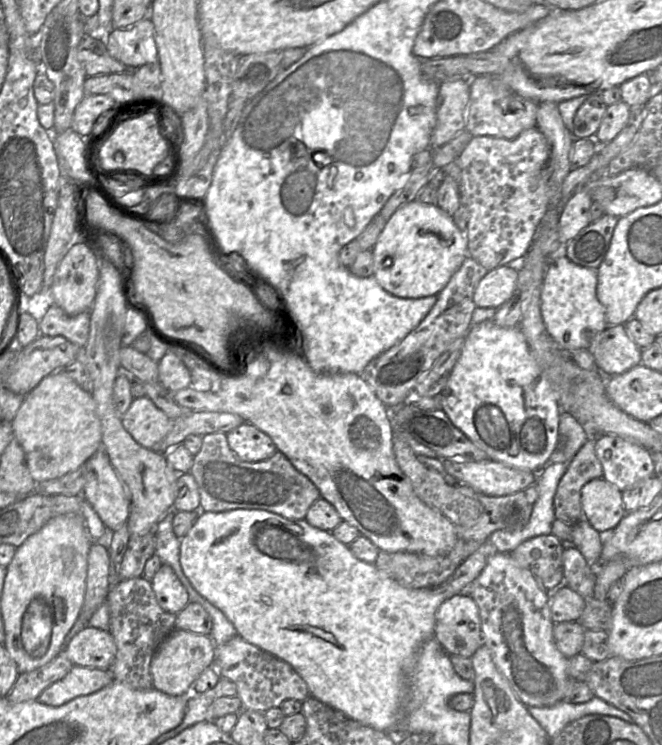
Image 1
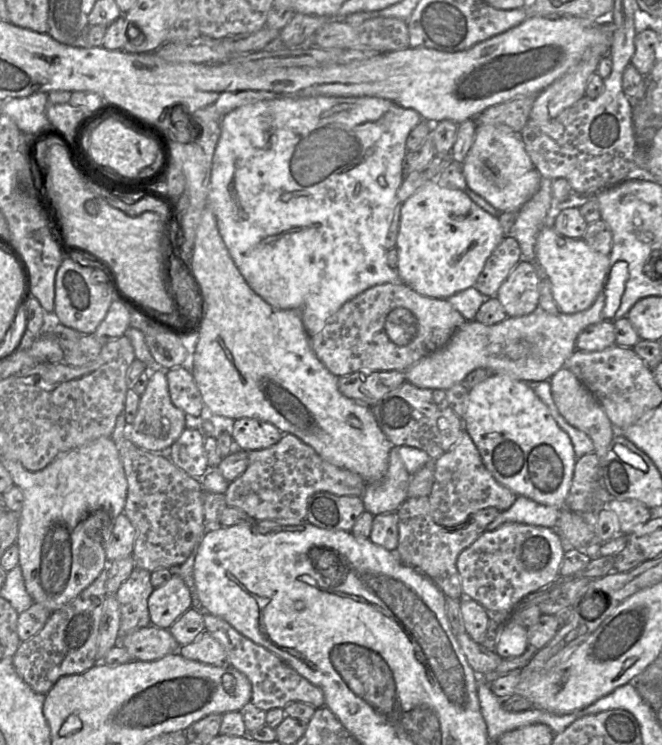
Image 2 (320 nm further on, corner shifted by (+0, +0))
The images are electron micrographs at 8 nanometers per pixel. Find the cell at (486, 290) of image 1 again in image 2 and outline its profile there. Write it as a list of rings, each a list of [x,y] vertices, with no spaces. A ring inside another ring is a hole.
[[[526,259],[512,269],[495,297],[507,316],[528,315],[539,308],[540,269],[536,262]]]

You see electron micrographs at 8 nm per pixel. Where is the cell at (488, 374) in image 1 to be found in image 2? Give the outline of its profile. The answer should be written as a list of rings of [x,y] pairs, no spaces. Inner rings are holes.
[[[493,373],[468,392],[463,428],[472,438],[482,461],[494,479],[517,496],[525,496],[539,504],[563,508],[569,493],[575,463],[573,445],[528,383],[503,373]]]

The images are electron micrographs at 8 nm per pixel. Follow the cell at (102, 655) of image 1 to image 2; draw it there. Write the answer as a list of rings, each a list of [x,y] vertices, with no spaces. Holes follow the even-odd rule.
[[[152,625],[138,629],[118,639],[118,644],[127,650],[134,661],[155,661],[178,652],[181,647],[168,629]]]

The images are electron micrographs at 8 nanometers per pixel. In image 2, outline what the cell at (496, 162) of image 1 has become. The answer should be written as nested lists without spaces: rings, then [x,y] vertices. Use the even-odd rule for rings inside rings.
[[[511,235],[505,236],[487,259],[474,287],[486,298],[495,297],[501,284],[521,259],[517,240]]]

